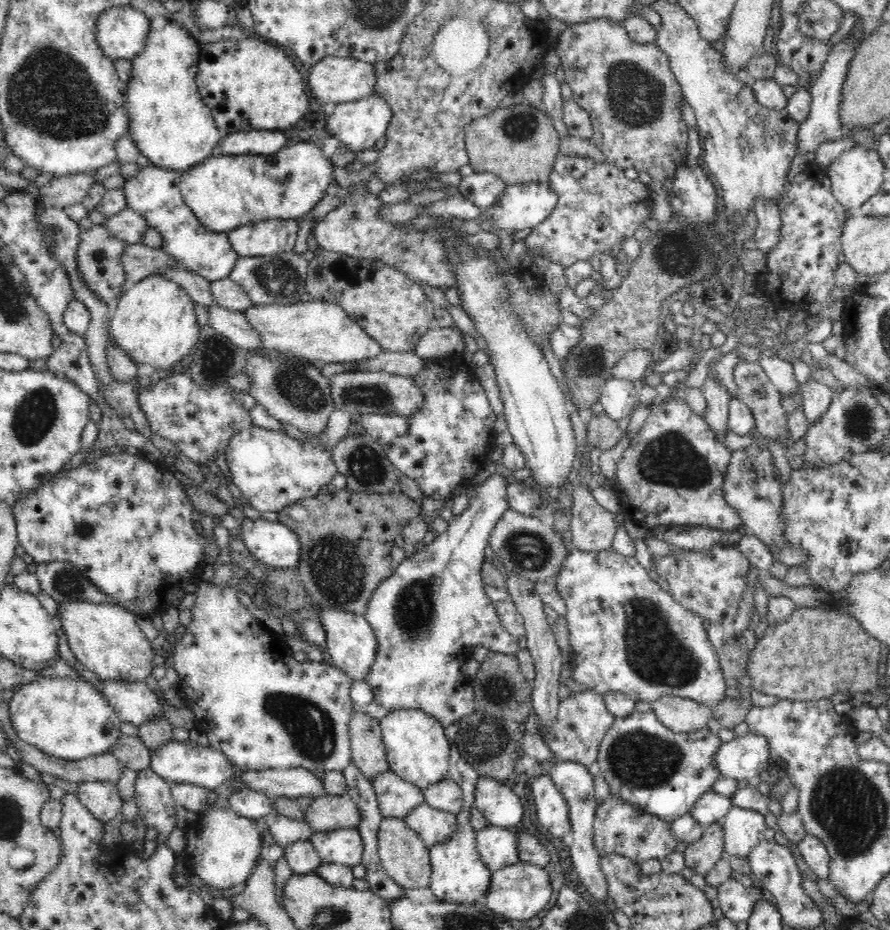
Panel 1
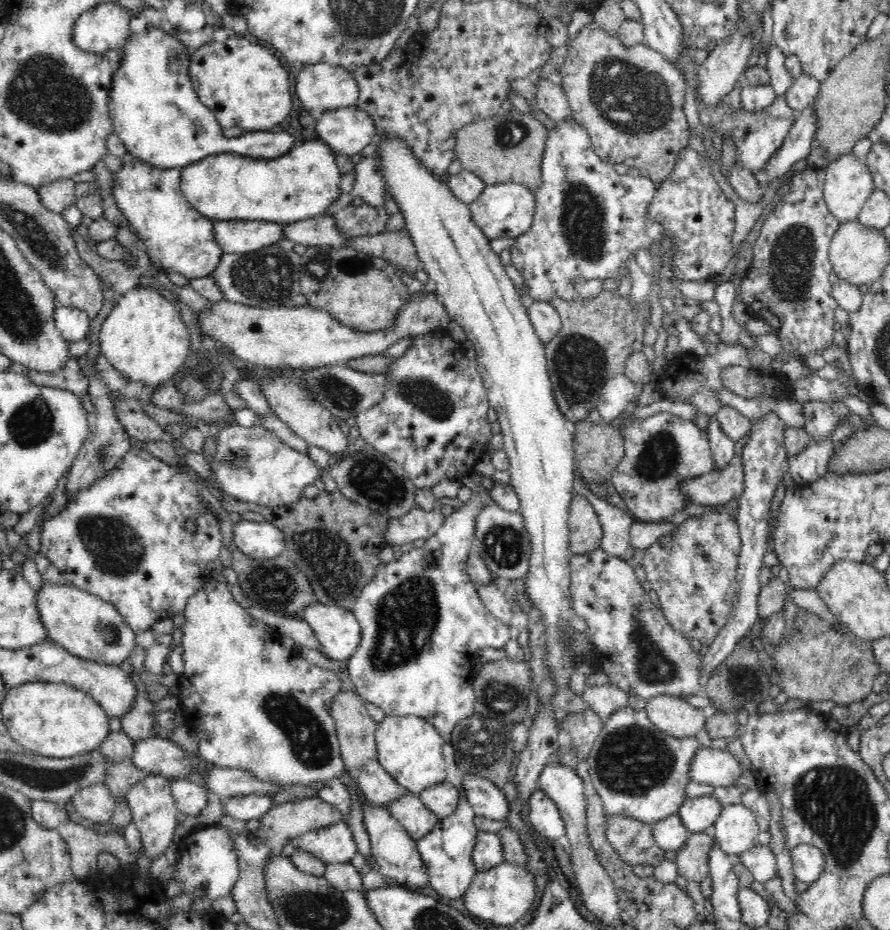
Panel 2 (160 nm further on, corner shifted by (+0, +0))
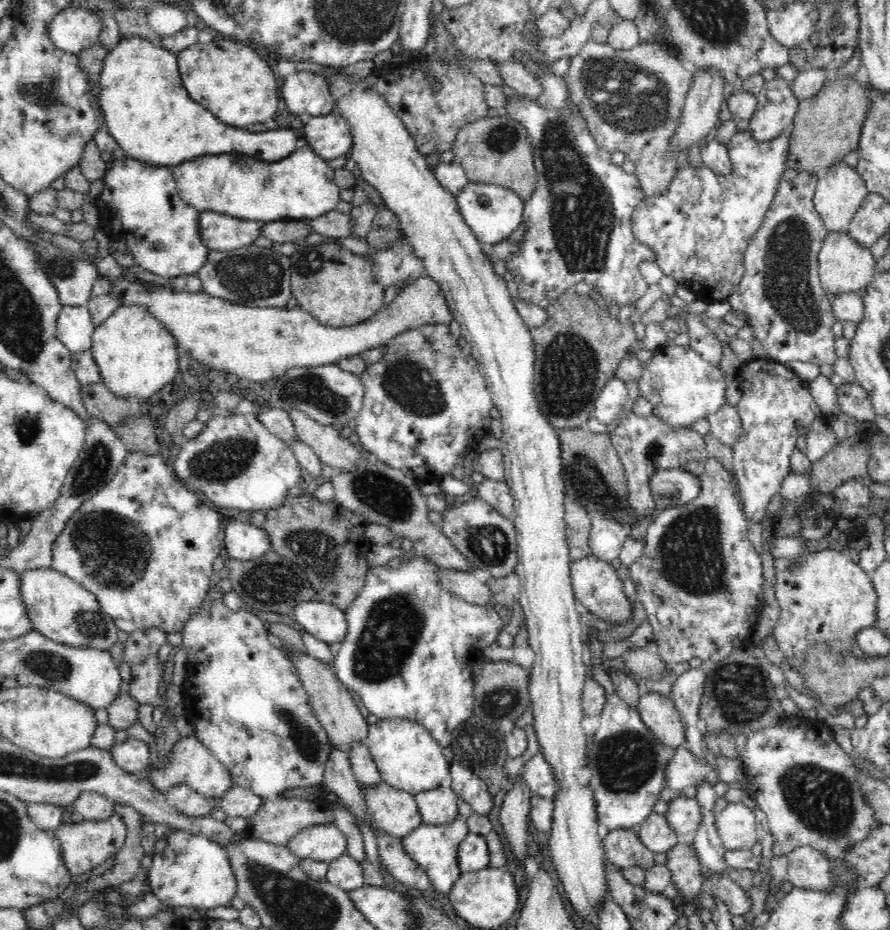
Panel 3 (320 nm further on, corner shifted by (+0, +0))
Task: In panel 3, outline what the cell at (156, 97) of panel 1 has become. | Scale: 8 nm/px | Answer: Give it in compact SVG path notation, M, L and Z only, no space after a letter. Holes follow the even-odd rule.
M132 36L121 40L116 48L107 53L99 81L101 91L98 103L102 110L108 132L122 147L126 156L143 163L175 166L204 154L224 154L224 152L246 152L252 158L264 162L274 162L290 156L302 145L300 136L288 128L268 130L264 134L248 132L240 128L230 128L209 110L190 98L180 77L180 68L176 52L170 52L161 45L154 45L141 36Z

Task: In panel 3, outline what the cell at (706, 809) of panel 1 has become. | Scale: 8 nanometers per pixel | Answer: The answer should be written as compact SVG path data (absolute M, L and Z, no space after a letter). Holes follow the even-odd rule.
M680 794L667 804L666 817L668 825L676 835L682 839L692 837L700 828L702 822L702 809L696 798L686 798Z

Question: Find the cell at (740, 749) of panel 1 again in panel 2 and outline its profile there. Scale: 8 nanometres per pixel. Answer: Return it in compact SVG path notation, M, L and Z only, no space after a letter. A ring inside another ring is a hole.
M702 748L690 766L690 781L712 787L730 787L742 776L742 768L728 750Z

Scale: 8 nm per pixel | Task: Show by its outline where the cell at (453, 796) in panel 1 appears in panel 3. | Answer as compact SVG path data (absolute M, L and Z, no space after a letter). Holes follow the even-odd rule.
M450 788L420 792L416 795L416 803L424 825L448 825L459 816L458 796Z

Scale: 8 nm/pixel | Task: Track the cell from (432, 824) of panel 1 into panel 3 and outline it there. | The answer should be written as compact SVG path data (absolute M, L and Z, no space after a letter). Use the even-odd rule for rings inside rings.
M380 782L372 788L363 788L366 797L366 811L374 829L392 836L410 835L424 824L416 803L416 796L397 790L386 782Z

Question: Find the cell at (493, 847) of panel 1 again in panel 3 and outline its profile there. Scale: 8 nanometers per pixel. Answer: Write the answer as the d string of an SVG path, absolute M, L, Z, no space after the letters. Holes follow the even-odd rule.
M468 834L458 845L458 866L462 873L489 866L490 853L485 836Z

